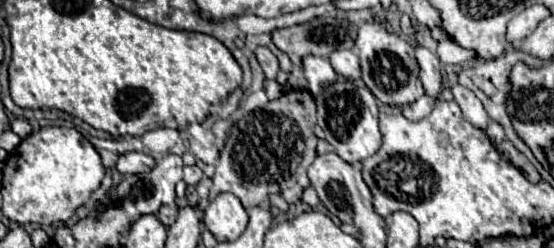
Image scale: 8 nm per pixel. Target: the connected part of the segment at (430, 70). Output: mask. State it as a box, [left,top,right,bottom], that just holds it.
[415,46,443,100]

